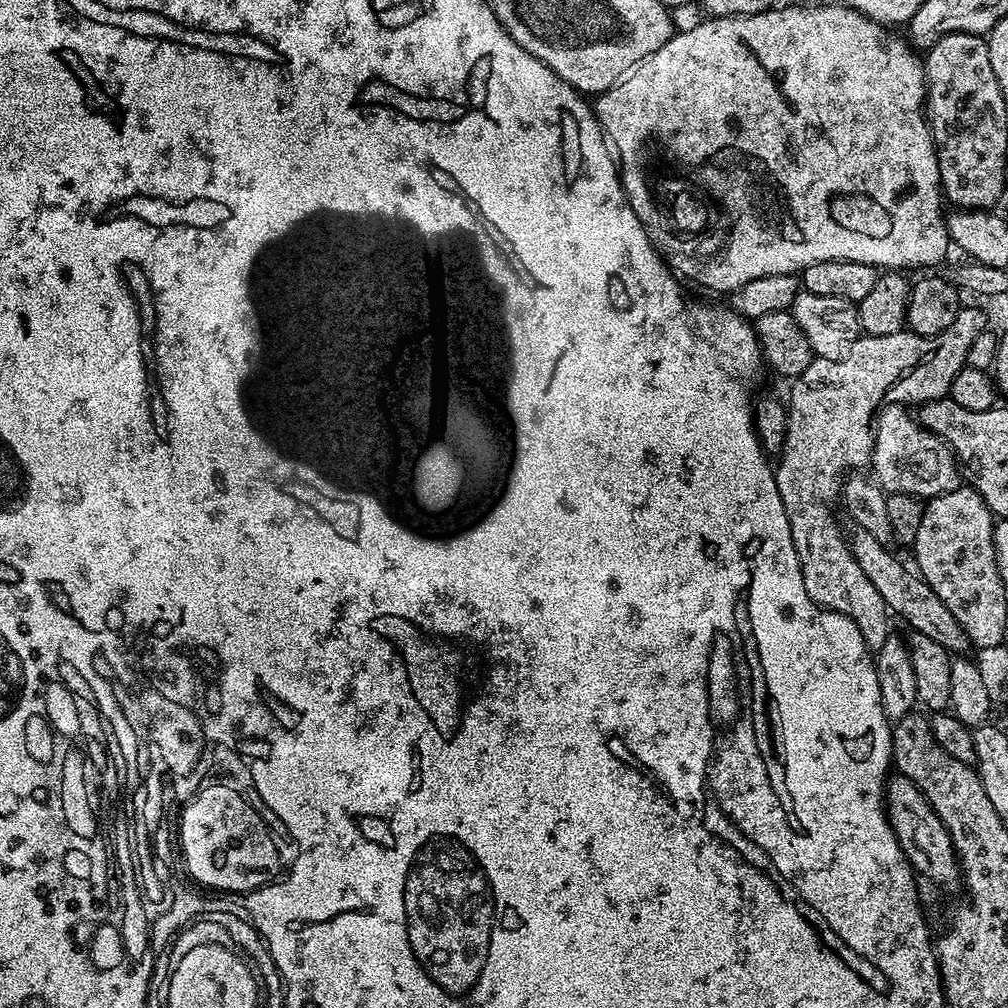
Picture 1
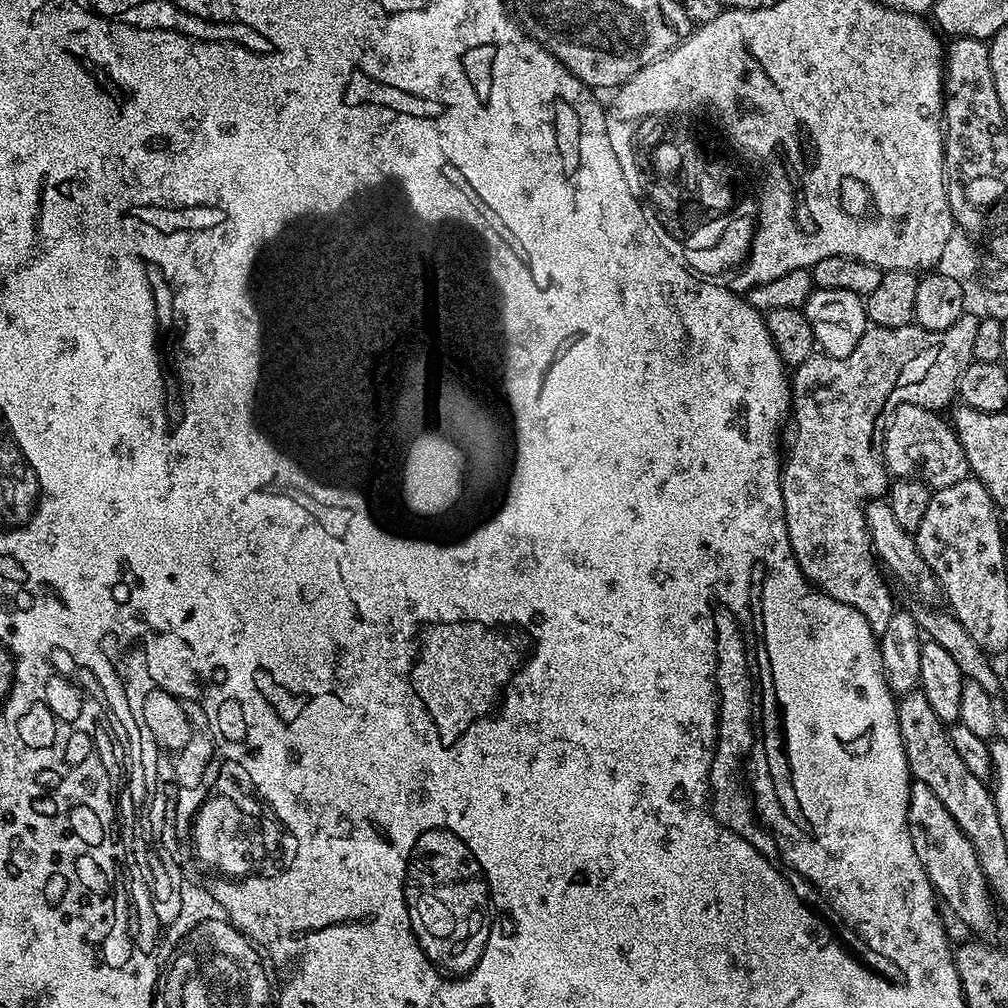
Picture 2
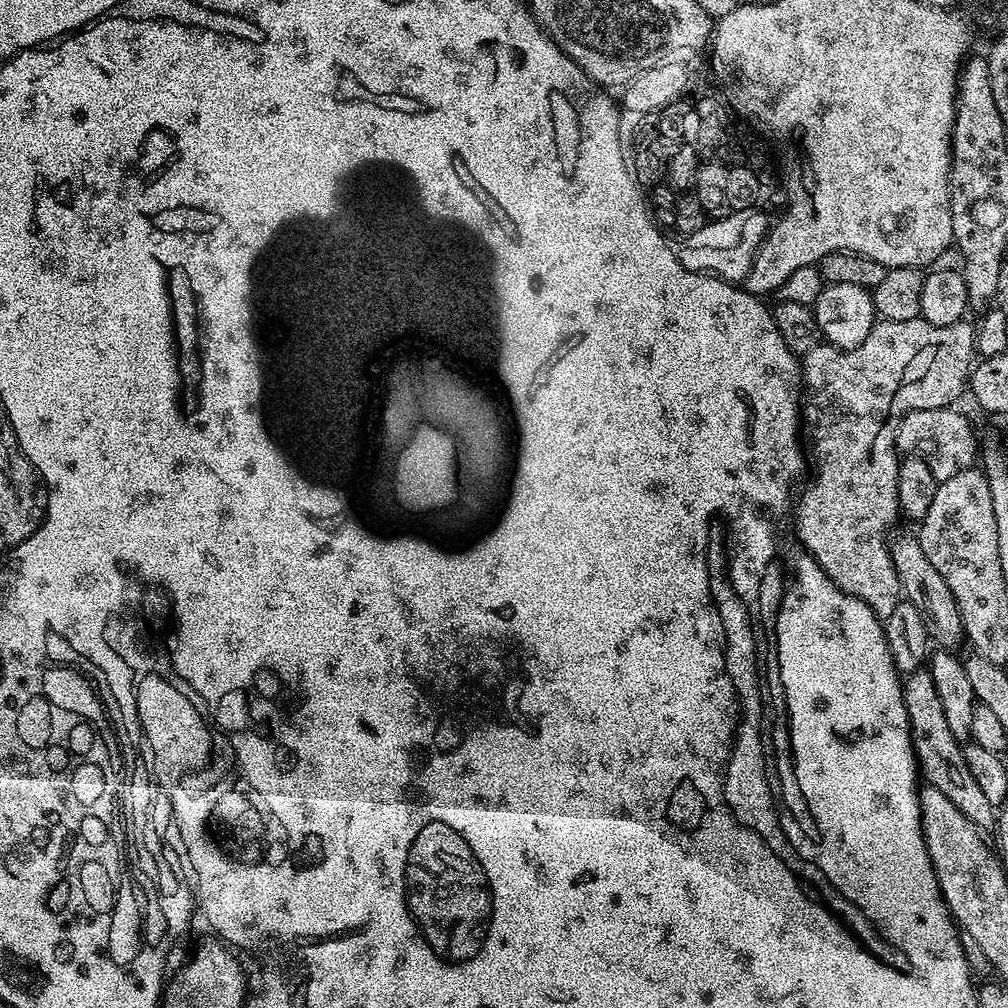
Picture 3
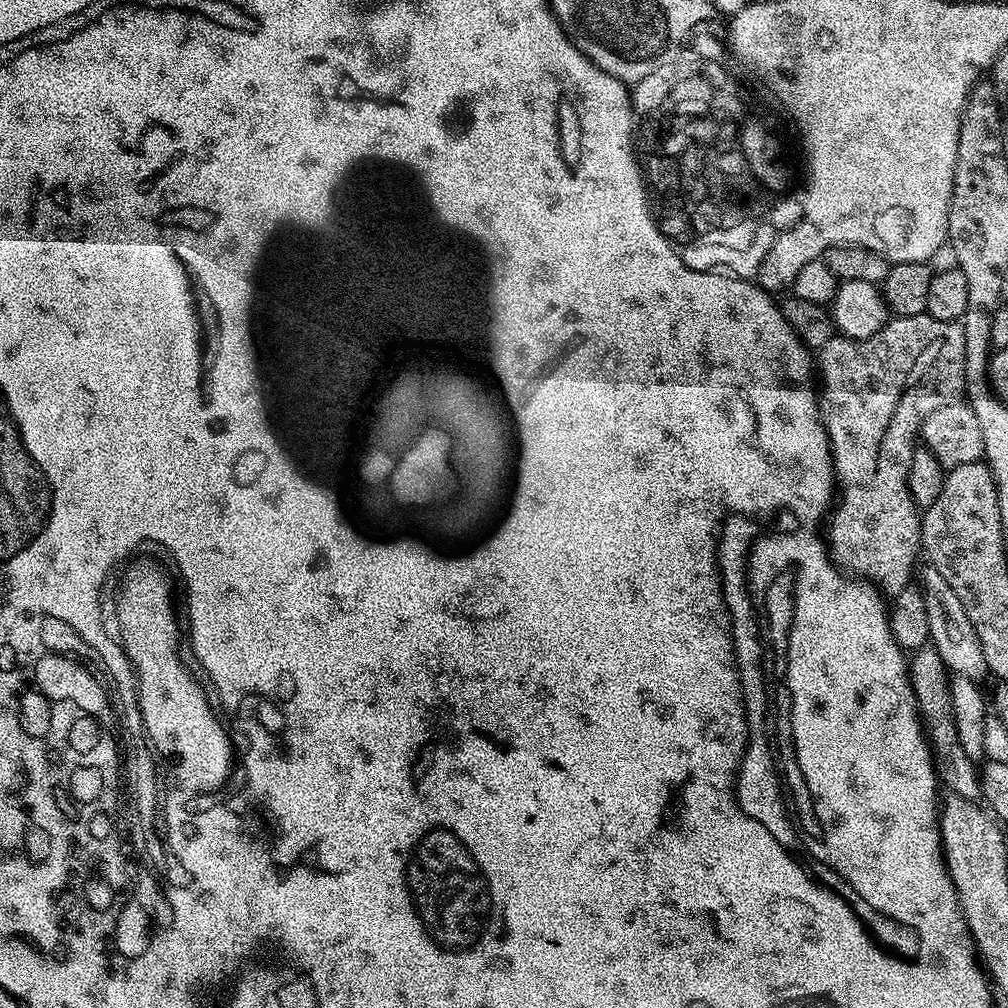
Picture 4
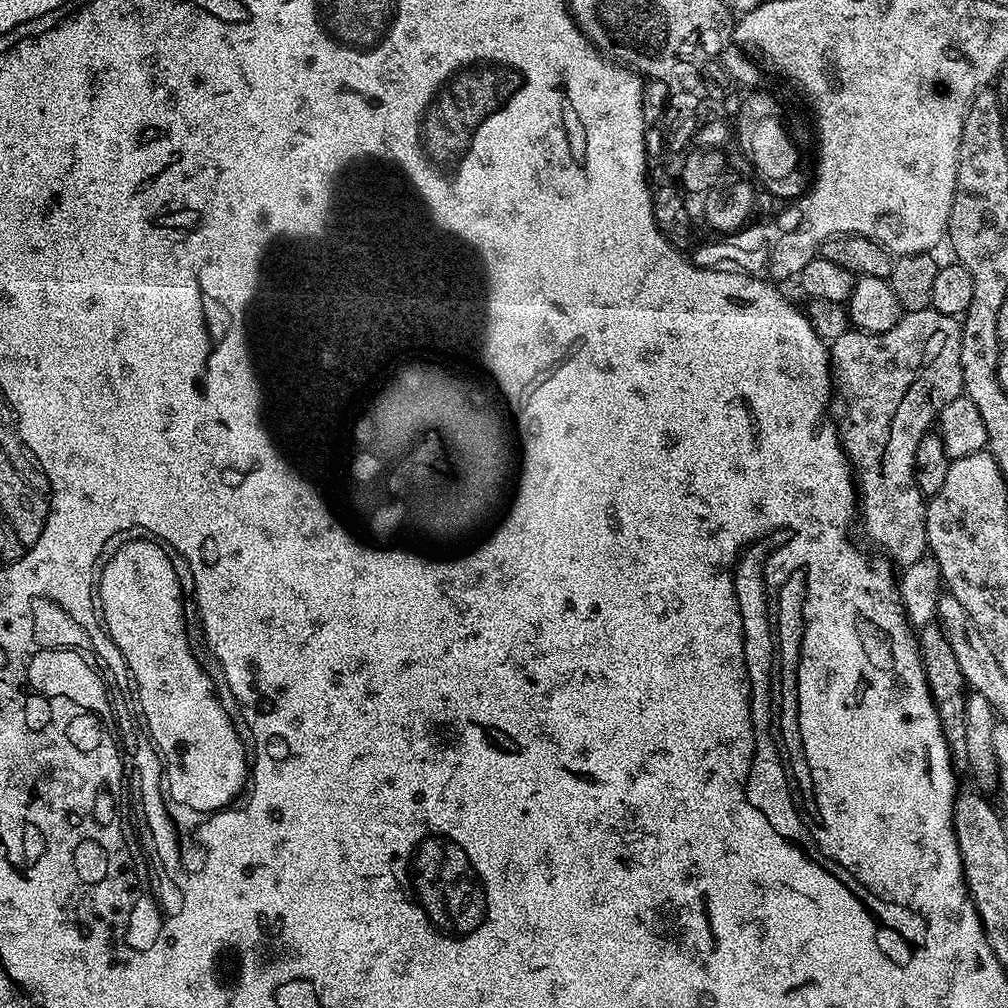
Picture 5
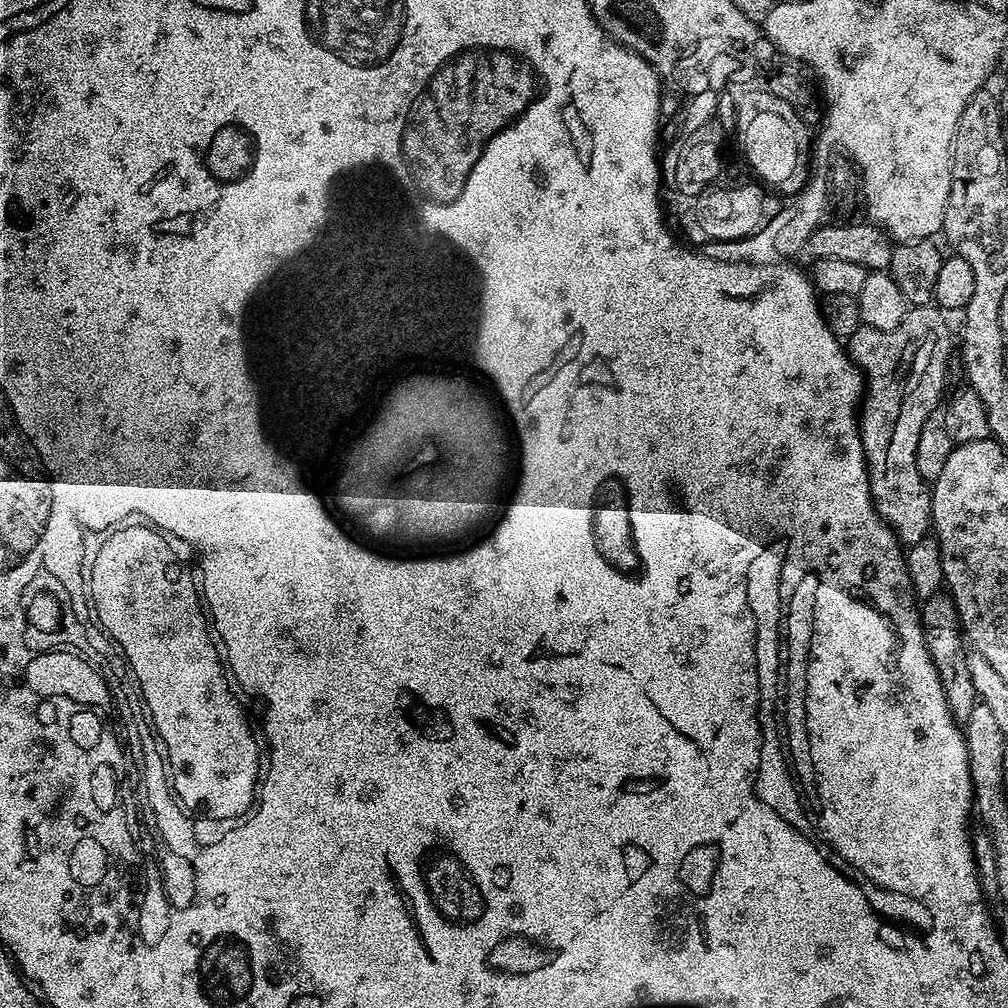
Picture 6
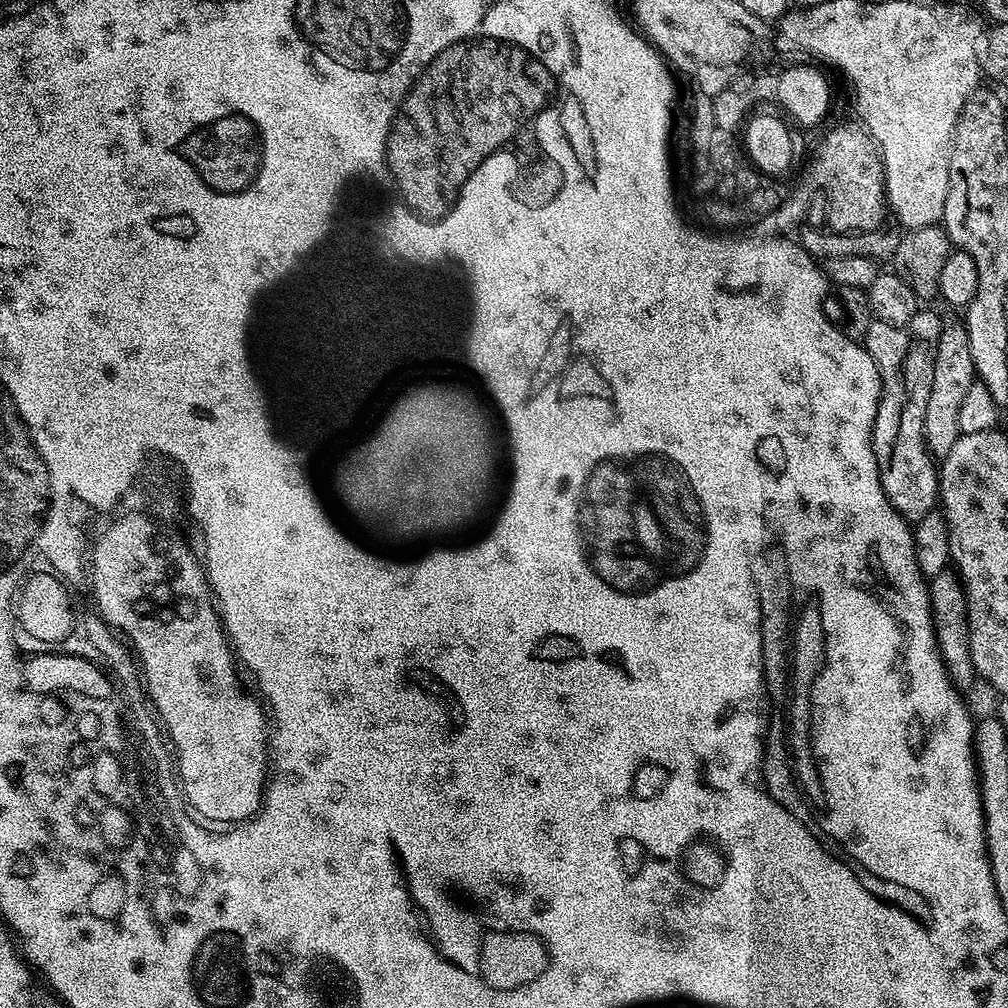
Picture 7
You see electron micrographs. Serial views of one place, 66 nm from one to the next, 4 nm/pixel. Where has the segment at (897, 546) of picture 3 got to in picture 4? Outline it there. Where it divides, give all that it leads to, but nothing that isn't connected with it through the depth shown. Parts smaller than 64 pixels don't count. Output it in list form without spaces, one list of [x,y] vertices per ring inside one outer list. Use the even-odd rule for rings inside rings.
[[[930,563],[923,565],[924,569],[919,569],[918,587],[922,598],[926,602],[926,626],[928,627],[928,639],[942,654],[942,662],[946,665],[949,673],[965,676],[971,680],[983,681],[983,676],[989,675],[986,666],[986,654],[982,654],[982,642],[978,642],[978,634],[974,634],[974,626],[970,626],[970,618],[966,618],[966,610],[962,606],[962,601],[958,599],[958,594],[950,590],[946,583],[946,578],[934,570]]]

